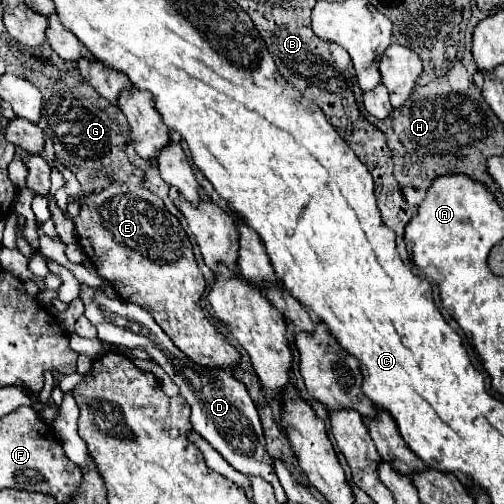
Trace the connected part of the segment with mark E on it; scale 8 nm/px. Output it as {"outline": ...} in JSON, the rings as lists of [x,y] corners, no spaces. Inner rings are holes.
{"outline":[[[112,182],[106,190],[90,196],[80,196],[80,214],[74,218],[74,226],[78,232],[78,240],[82,250],[88,254],[96,270],[102,278],[110,280],[112,288],[126,302],[134,302],[148,310],[152,318],[162,326],[162,330],[170,336],[170,340],[192,360],[204,366],[236,366],[240,360],[240,352],[226,340],[220,330],[212,326],[212,322],[204,316],[200,306],[200,296],[204,294],[204,276],[196,266],[192,244],[182,230],[178,218],[166,210],[164,202],[152,194],[144,186]]]}

